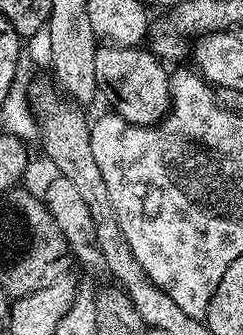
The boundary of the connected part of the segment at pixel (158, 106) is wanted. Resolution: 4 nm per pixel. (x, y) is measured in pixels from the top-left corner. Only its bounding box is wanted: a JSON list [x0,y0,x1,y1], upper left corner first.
[95,46,170,124]

